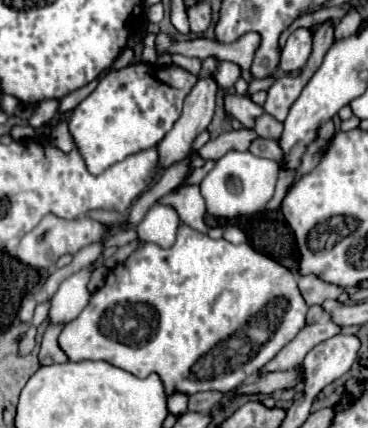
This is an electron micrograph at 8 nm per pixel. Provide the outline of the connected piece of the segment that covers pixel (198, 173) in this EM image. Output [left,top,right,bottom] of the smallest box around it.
[185,161,215,183]

